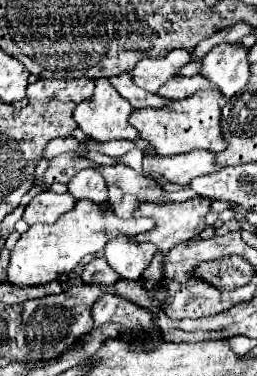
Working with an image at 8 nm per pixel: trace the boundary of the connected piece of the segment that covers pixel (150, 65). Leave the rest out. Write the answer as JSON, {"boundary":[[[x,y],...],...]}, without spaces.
{"boundary":[[[171,50],[163,58],[143,58],[131,70],[133,84],[147,92],[155,92],[167,78],[177,76],[179,68],[185,66],[187,62],[189,62],[187,50]]]}

